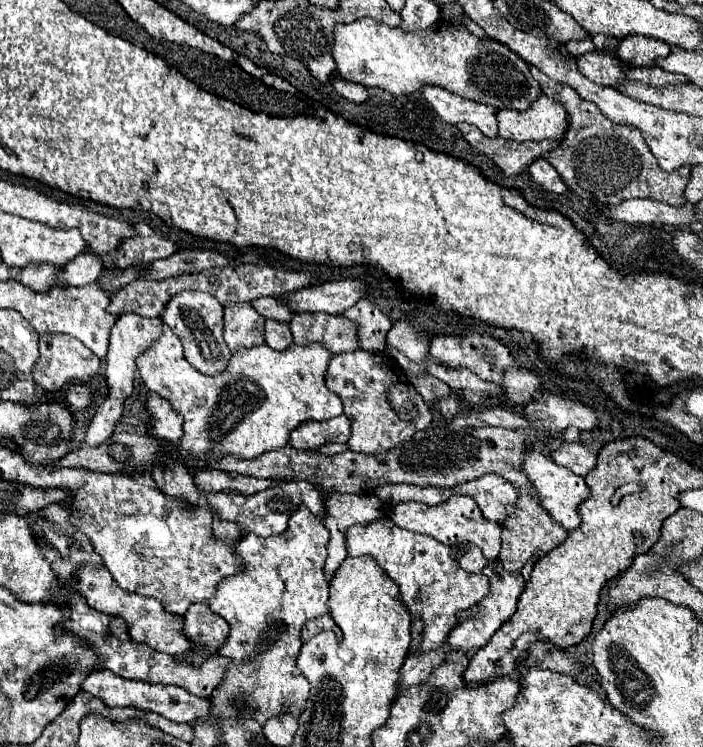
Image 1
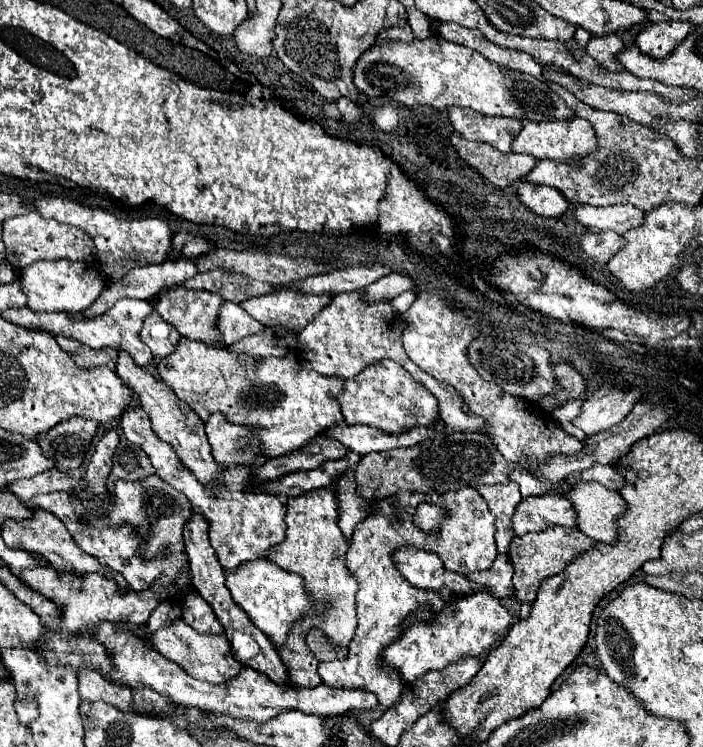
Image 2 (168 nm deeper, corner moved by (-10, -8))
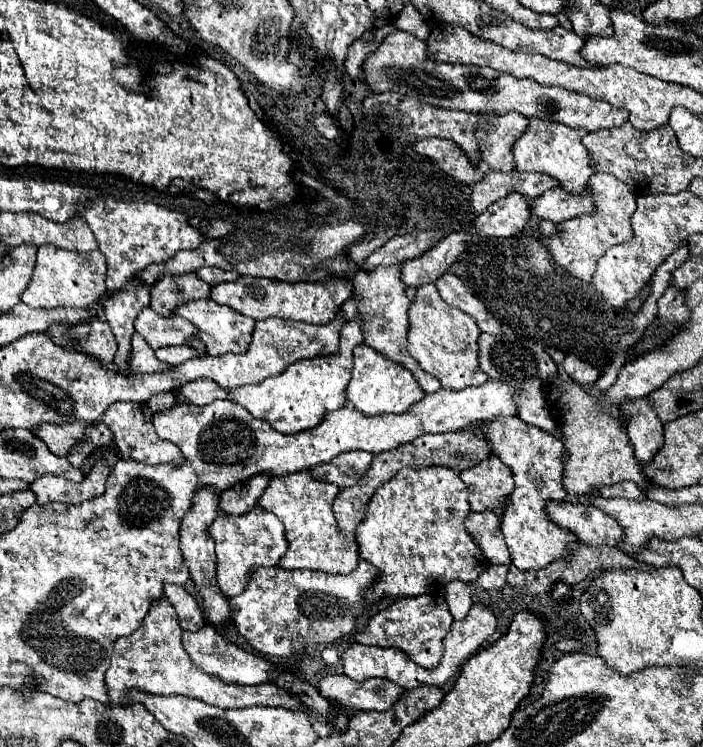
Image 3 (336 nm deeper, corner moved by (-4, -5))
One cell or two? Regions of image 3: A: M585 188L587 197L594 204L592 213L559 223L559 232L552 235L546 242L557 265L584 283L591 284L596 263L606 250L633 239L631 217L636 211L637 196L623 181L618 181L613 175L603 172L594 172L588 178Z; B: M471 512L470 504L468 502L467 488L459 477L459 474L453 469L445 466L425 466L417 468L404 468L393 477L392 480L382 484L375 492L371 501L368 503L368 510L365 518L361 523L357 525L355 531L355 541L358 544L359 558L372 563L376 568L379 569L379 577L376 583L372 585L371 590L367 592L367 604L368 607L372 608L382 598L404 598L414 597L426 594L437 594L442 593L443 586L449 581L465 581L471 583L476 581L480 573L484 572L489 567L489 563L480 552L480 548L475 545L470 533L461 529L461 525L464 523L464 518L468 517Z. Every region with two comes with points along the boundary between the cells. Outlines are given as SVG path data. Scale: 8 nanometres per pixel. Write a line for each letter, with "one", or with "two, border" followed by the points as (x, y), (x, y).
A: one
B: one

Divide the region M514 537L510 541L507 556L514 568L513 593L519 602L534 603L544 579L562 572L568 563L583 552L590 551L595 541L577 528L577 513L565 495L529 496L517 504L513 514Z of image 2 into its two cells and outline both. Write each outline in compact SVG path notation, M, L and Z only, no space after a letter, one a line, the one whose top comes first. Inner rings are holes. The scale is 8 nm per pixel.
M565 495L529 496L517 504L513 514L513 533L524 536L527 532L546 530L557 525L577 527L577 513Z
M562 525L546 528L543 531L527 532L524 536L514 536L510 541L507 556L514 568L513 593L518 603L521 601L534 603L540 583L544 579L562 572L568 563L577 559L577 556L581 556L583 552L590 551L594 544L595 541L577 527L567 528Z

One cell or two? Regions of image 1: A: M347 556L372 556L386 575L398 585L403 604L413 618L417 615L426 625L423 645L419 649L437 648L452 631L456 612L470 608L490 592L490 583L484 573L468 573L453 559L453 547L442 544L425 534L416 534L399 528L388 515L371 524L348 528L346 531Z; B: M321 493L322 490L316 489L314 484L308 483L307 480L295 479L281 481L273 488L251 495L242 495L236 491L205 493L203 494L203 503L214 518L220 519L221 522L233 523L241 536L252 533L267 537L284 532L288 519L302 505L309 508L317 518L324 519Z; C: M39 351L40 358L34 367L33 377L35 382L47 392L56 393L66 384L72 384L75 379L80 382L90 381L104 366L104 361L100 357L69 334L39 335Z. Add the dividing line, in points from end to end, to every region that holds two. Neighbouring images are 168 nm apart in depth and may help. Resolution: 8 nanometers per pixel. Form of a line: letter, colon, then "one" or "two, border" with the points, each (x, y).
A: one
B: one
C: one

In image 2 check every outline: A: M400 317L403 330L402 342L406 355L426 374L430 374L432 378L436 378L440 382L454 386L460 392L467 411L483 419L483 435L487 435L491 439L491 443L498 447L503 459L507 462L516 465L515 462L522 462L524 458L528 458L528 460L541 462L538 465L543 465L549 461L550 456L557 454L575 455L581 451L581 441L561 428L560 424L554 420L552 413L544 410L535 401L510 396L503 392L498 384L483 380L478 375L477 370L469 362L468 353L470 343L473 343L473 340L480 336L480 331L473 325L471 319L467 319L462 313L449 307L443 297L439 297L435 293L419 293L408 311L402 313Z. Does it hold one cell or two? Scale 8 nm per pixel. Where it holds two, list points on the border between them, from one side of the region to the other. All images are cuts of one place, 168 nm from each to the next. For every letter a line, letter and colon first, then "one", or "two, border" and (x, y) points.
A: one

